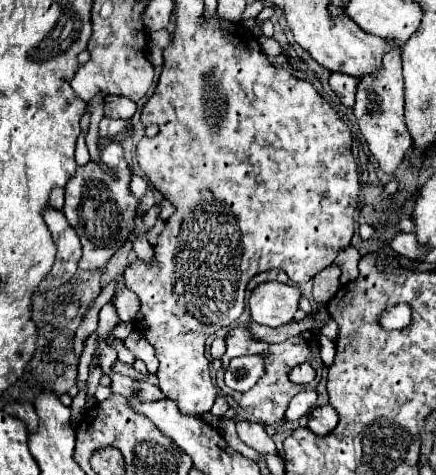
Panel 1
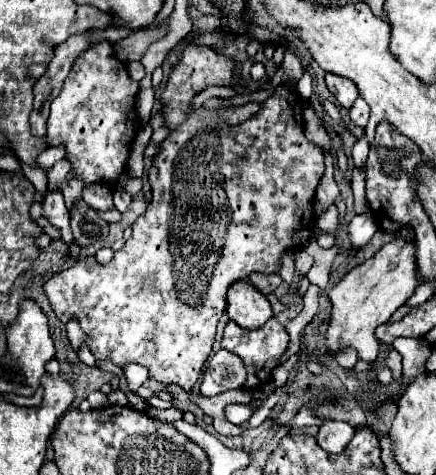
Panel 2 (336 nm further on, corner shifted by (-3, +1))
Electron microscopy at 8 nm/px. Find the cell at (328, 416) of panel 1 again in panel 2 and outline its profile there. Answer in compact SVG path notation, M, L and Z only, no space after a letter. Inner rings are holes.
M325 420L323 426L319 428L317 442L325 452L339 454L347 448L353 434L355 434L355 428L351 424L339 422L339 420Z

